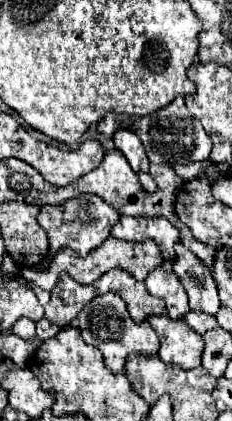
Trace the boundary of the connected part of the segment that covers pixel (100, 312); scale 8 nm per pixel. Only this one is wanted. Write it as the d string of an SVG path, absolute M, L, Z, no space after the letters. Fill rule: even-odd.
M108 292L102 296L96 296L86 308L70 322L70 326L82 330L82 338L86 344L96 346L104 354L104 364L110 368L110 372L122 372L126 364L126 356L138 352L144 356L152 356L158 352L158 336L150 328L148 322L136 324L128 316L124 300L116 292Z

